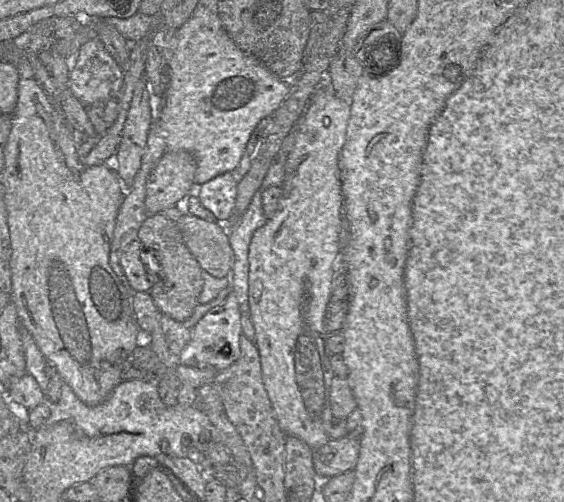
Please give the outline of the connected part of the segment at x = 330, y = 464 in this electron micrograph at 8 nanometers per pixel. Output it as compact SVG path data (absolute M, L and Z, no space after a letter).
M343 437L330 440L313 450L313 465L319 478L329 479L354 470L360 451L360 439Z

